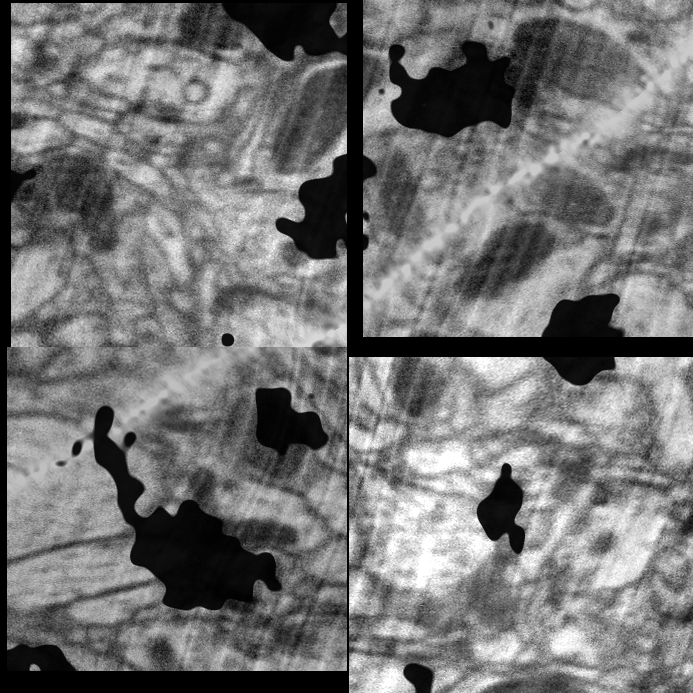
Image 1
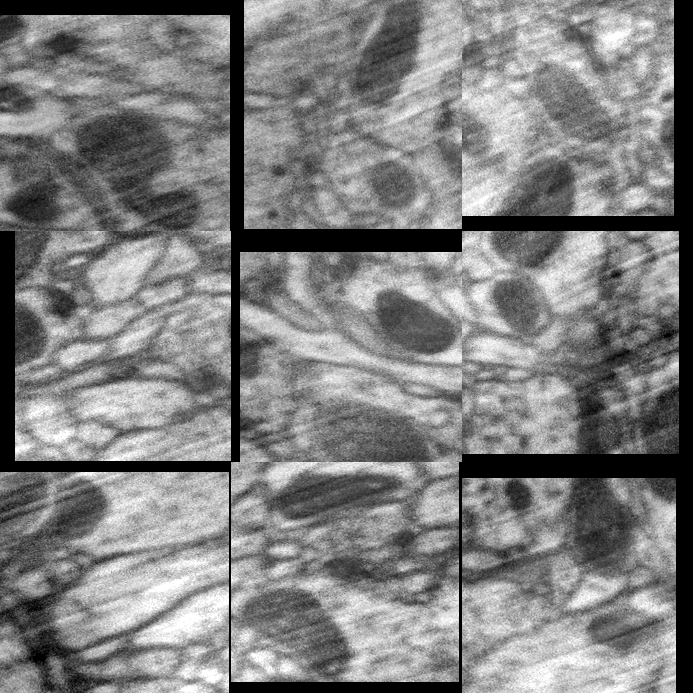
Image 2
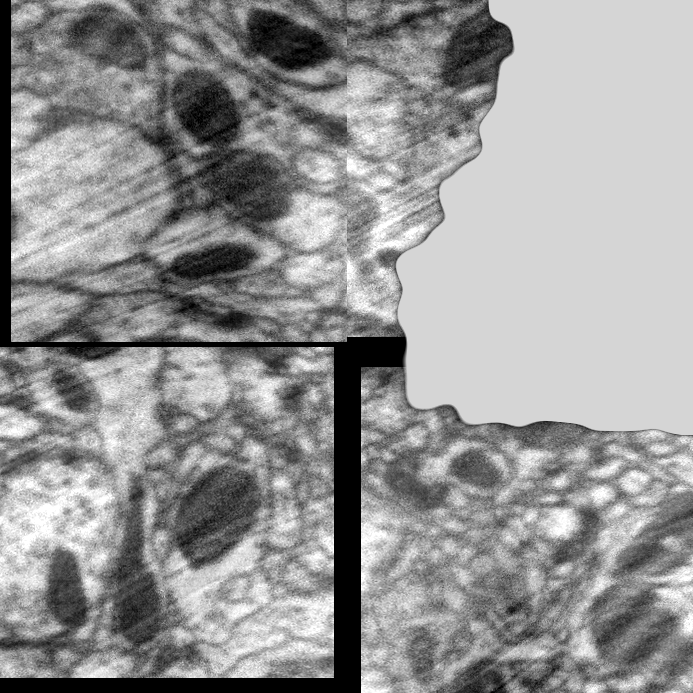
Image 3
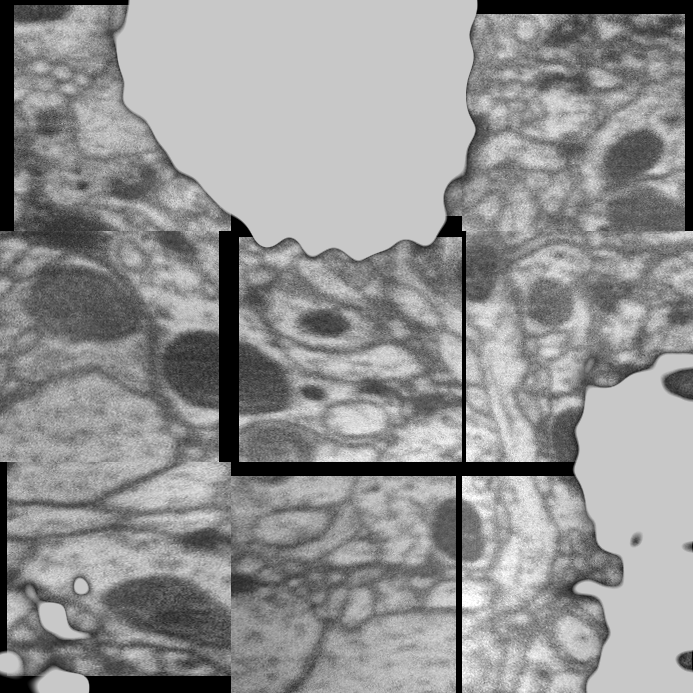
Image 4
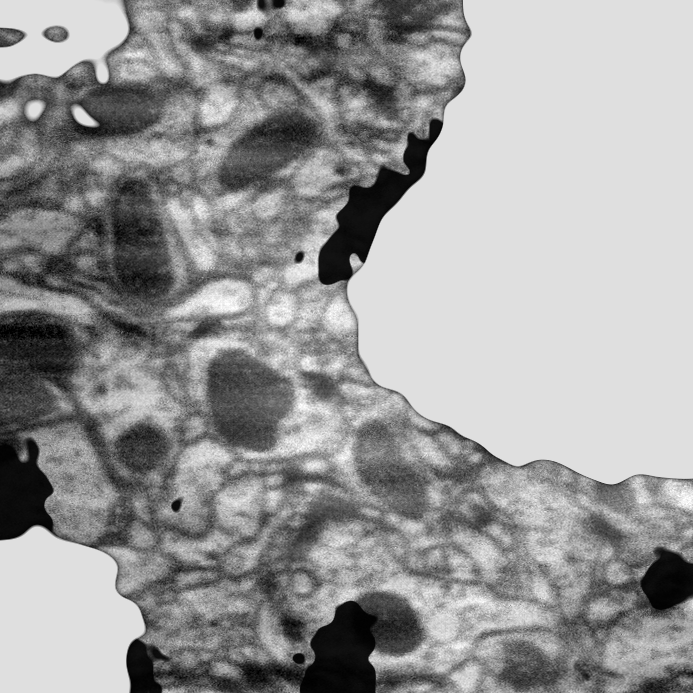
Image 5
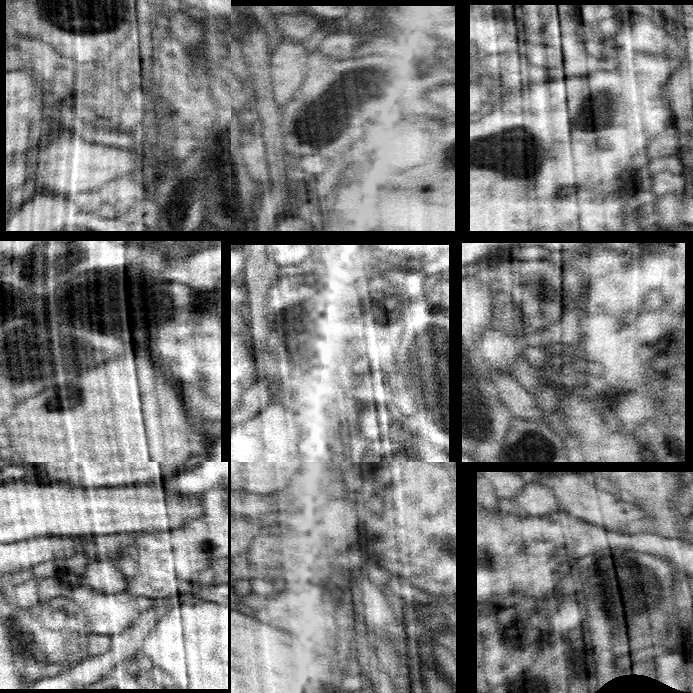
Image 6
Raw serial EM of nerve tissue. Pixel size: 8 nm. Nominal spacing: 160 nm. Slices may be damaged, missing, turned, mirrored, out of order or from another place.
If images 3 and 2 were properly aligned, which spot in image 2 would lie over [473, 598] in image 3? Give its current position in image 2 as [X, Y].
[531, 102]

